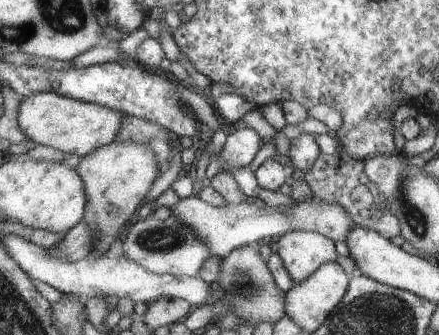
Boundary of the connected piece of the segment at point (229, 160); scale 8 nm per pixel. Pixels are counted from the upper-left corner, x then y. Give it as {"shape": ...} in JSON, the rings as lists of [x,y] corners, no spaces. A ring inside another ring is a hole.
{"shape":[[[242,125],[237,126],[237,130],[226,138],[221,151],[220,157],[228,165],[222,171],[233,175],[230,169],[249,167],[256,159],[260,147],[262,147],[262,137],[258,131]]]}

